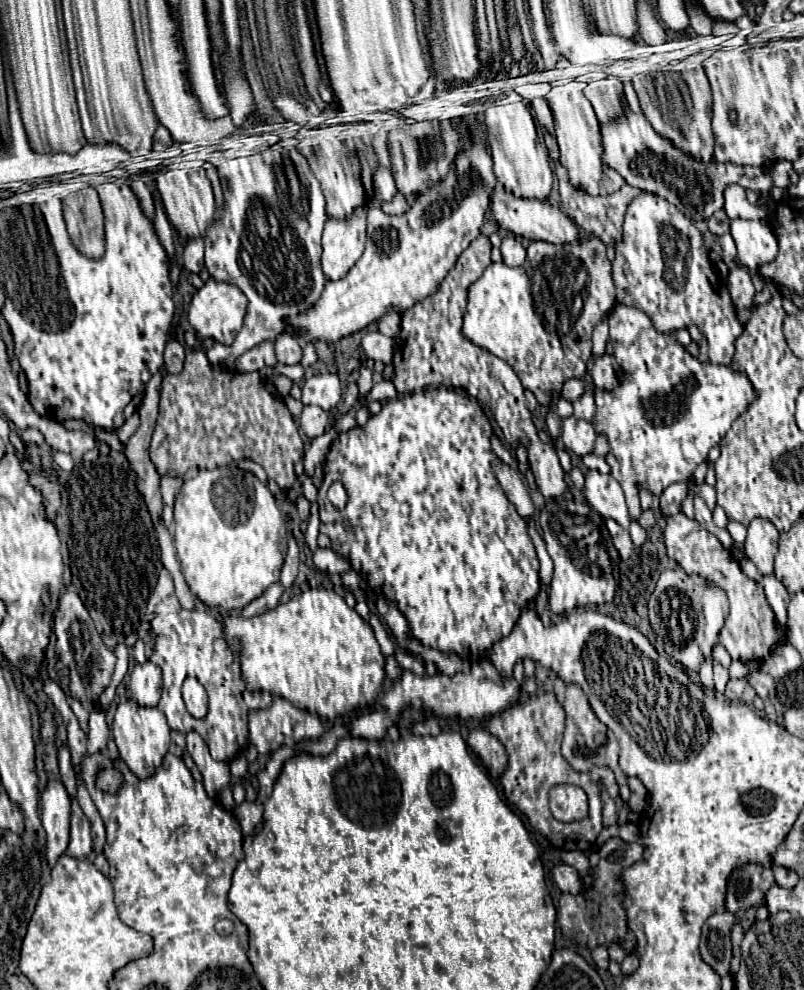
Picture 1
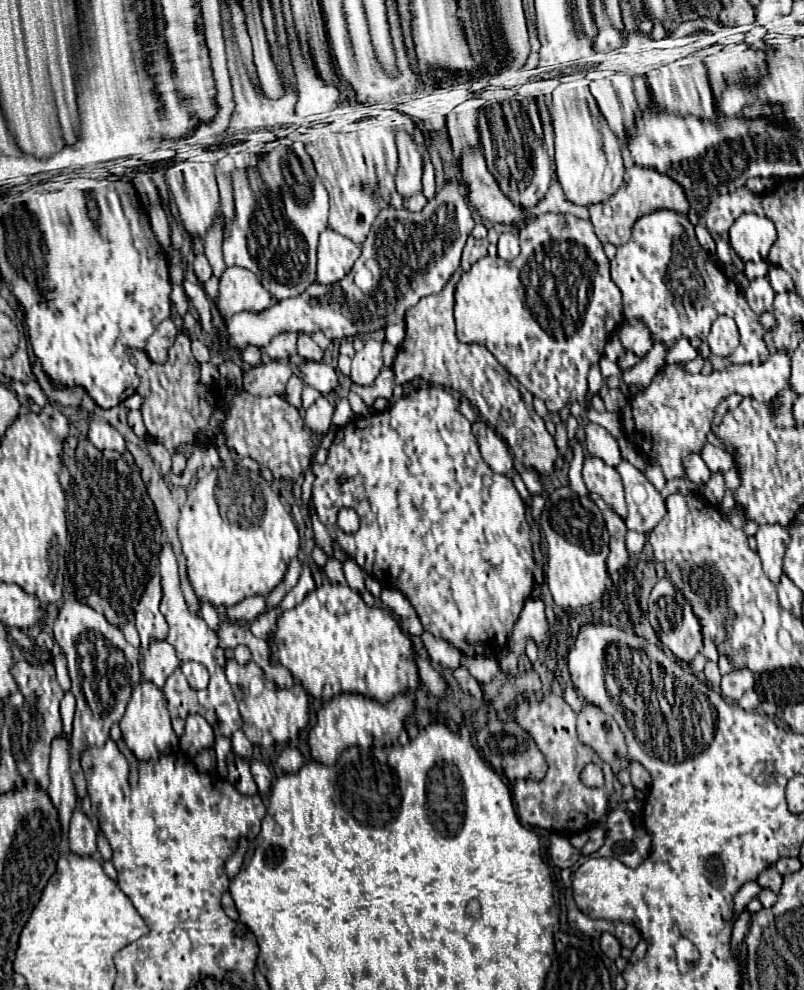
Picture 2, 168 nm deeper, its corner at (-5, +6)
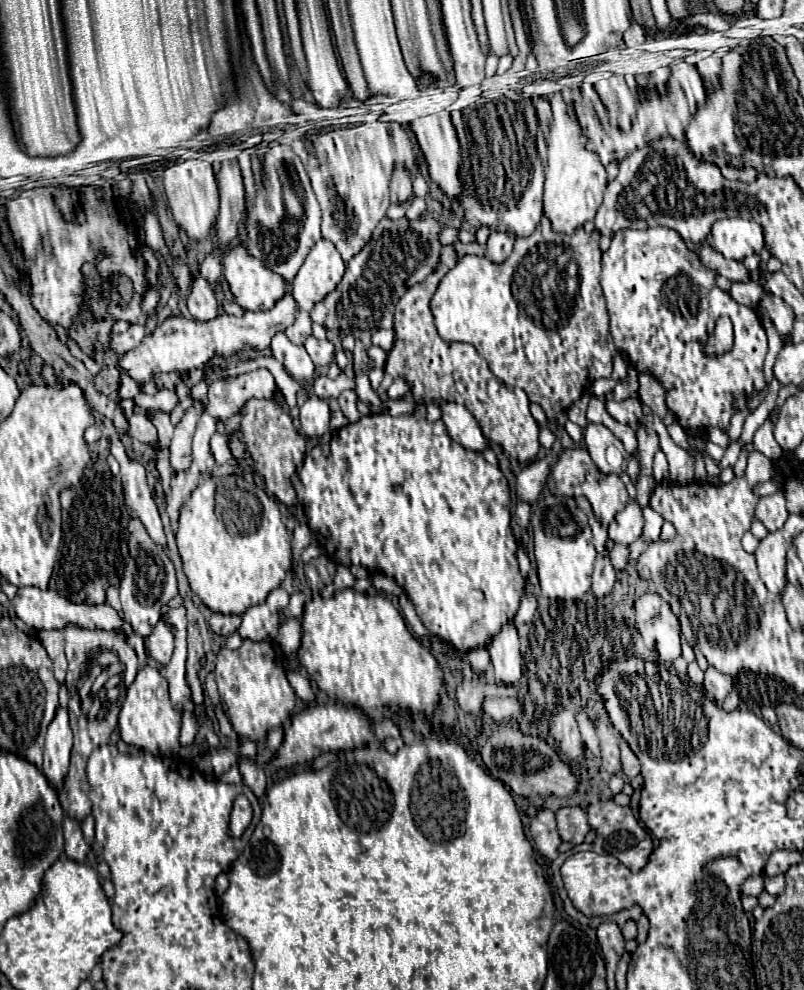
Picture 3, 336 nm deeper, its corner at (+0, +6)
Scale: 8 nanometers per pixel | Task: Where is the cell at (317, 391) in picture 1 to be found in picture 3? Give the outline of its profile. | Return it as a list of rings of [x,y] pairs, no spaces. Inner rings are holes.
[[[283,332],[275,334],[271,342],[273,356],[285,366],[289,376],[293,376],[299,382],[309,382],[315,378],[315,364],[311,362],[309,354],[303,346],[293,344]]]

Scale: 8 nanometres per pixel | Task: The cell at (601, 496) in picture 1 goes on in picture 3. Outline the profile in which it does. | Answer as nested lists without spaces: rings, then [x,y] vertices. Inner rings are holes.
[[[585,448],[565,450],[559,456],[559,460],[555,462],[547,484],[549,484],[553,494],[565,494],[565,496],[583,494],[583,496],[587,496],[591,506],[593,506],[593,512],[595,512],[597,520],[603,526],[607,526],[611,520],[615,519],[617,510],[621,510],[621,506],[625,506],[625,498],[627,498],[627,490],[625,490],[623,480],[617,474],[601,474],[597,470],[597,466],[593,466],[593,462],[589,458],[589,452]]]

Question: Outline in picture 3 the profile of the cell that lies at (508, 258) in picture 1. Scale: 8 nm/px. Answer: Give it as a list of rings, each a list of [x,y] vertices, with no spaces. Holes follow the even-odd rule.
[[[491,232],[487,240],[487,258],[495,264],[505,262],[513,252],[513,238],[505,232]]]

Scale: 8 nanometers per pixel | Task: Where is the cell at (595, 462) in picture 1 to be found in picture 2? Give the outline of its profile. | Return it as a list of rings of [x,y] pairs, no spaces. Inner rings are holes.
[[[624,460],[616,470],[620,472],[626,490],[626,504],[628,504],[628,516],[624,518],[626,528],[640,534],[652,532],[654,526],[666,514],[666,504],[660,492],[630,462]]]

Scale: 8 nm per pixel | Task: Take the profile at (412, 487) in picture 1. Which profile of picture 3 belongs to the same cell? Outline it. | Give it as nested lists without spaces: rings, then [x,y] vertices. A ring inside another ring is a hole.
[[[423,402],[417,404],[411,414],[403,414],[403,416],[369,414],[369,416],[363,416],[359,422],[347,424],[341,430],[333,432],[331,454],[323,456],[321,450],[315,446],[305,456],[305,464],[299,472],[299,482],[297,482],[295,490],[297,490],[299,500],[305,506],[305,514],[309,516],[307,524],[311,528],[315,540],[325,550],[325,554],[335,564],[341,564],[341,566],[349,566],[357,558],[355,562],[359,562],[363,568],[367,568],[369,574],[383,574],[383,576],[393,578],[407,592],[409,600],[415,604],[417,616],[421,618],[425,628],[429,632],[433,632],[435,636],[439,636],[441,640],[445,640],[455,650],[469,652],[475,648],[487,648],[487,644],[501,632],[503,624],[513,620],[513,616],[519,608],[521,596],[525,594],[525,578],[521,576],[517,558],[515,558],[517,542],[515,542],[515,536],[511,530],[511,496],[509,496],[507,478],[501,474],[501,470],[497,466],[491,466],[481,454],[471,452],[471,450],[467,452],[461,444],[457,444],[449,436],[447,426],[441,420],[429,422]]]

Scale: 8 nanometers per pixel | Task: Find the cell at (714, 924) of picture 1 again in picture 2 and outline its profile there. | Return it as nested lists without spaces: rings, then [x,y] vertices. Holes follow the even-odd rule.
[[[746,882],[738,892],[736,892],[736,896],[734,896],[734,908],[736,908],[736,914],[754,898],[754,896],[758,896],[758,892],[760,892],[762,888],[758,886],[758,882]]]

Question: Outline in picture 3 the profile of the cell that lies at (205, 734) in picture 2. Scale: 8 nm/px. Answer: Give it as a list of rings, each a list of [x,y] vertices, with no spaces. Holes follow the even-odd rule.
[[[185,710],[183,712],[183,722],[181,722],[181,746],[189,746],[195,740],[197,730],[199,730],[199,724],[197,724],[195,714]]]

